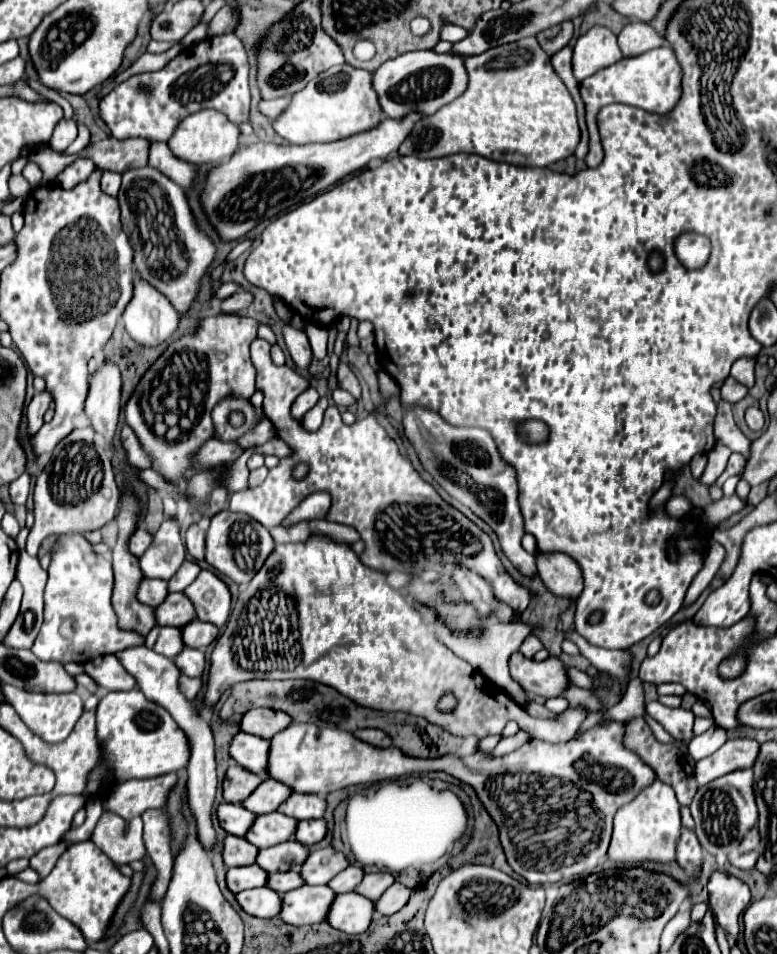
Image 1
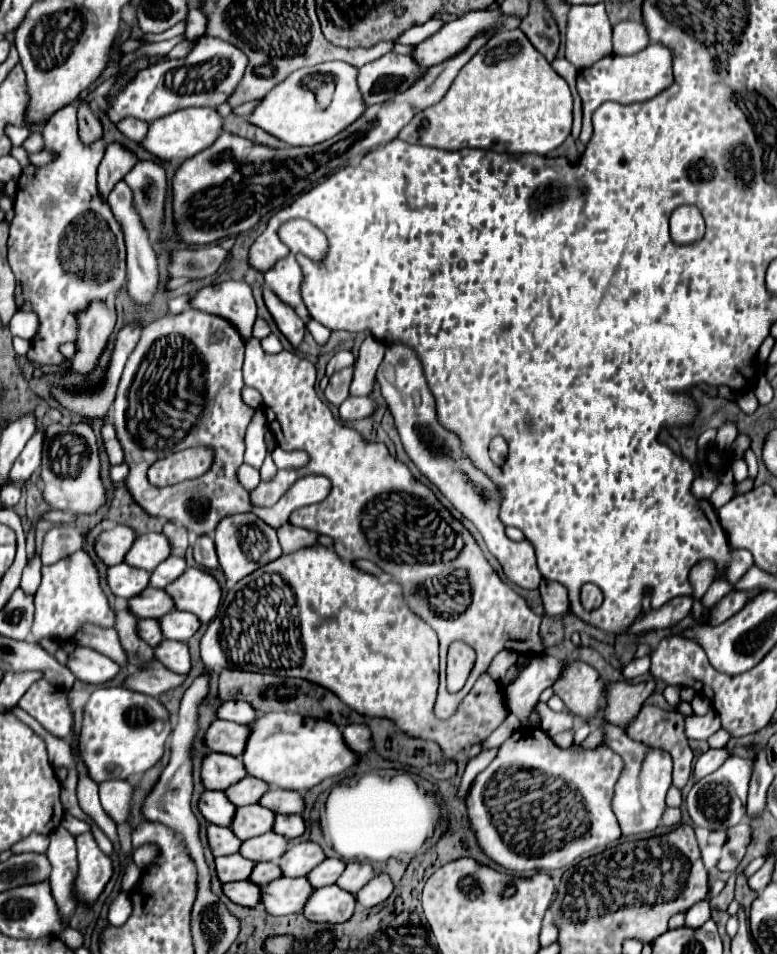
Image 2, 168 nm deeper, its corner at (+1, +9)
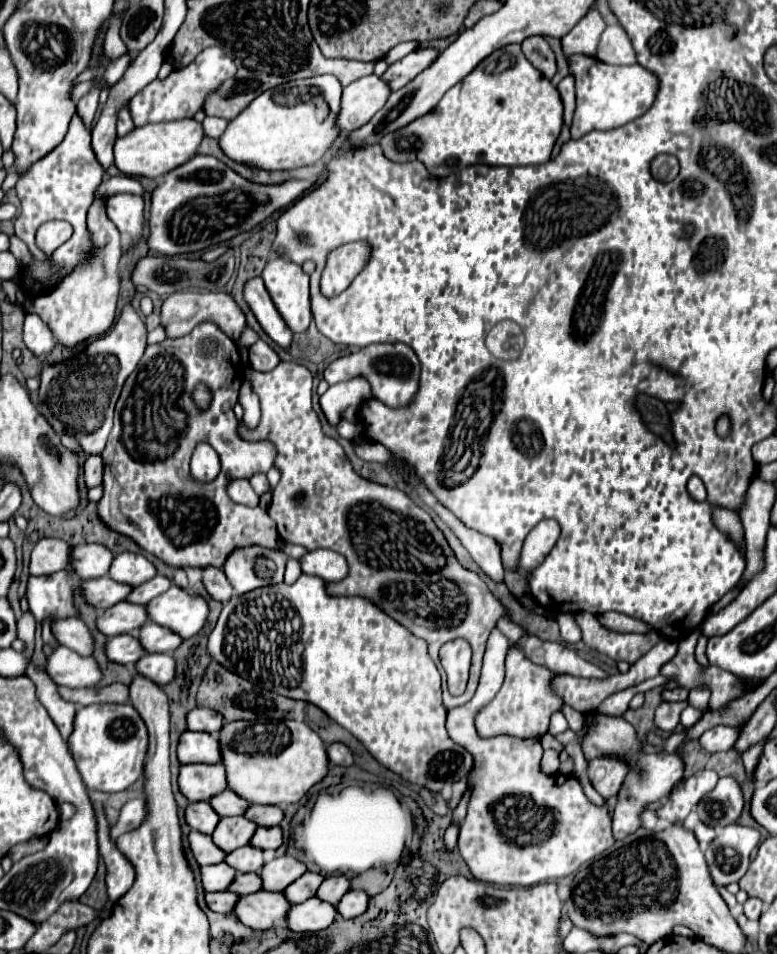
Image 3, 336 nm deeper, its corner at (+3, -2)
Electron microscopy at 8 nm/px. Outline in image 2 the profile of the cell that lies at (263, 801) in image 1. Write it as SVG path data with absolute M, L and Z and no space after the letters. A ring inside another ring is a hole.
M245 776L243 780L239 780L231 788L227 788L225 794L231 804L247 806L247 804L257 804L259 798L265 794L265 790L267 790L267 784L263 780L253 778L253 776Z

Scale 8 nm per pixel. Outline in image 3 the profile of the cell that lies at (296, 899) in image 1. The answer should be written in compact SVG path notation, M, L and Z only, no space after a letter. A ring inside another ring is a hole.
M257 891L253 895L243 895L241 903L235 907L235 915L251 929L271 929L275 923L285 921L291 903L283 891Z

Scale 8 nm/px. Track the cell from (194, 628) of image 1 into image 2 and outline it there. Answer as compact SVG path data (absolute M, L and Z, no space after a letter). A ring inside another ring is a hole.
M171 610L171 612L167 612L167 616L159 618L159 626L161 626L163 638L187 642L199 630L201 622L197 620L195 614L181 612L181 610Z

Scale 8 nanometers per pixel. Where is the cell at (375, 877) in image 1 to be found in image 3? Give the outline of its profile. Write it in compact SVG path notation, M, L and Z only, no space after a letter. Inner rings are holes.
M329 875L325 879L325 883L321 883L317 897L327 903L337 905L341 901L341 897L345 893L349 893L349 889L351 889L351 879L347 875Z

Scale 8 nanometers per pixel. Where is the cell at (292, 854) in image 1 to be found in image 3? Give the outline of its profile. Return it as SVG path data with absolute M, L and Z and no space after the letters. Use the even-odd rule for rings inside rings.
M245 845L237 851L231 851L225 857L225 863L229 863L239 873L261 873L261 867L265 865L263 851L253 845Z

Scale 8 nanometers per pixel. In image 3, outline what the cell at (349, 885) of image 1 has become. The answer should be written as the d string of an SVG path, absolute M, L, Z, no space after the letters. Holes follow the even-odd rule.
M307 871L305 875L301 875L297 881L293 881L293 883L285 889L285 897L287 897L293 905L303 903L303 901L315 897L317 887L323 883L323 879L325 879L323 873L311 873L311 871Z

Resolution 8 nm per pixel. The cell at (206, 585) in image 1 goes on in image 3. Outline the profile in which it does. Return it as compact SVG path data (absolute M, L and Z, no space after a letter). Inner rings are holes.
M173 585L169 591L147 603L147 613L153 623L169 627L187 639L189 635L197 635L207 623L209 605L191 589Z

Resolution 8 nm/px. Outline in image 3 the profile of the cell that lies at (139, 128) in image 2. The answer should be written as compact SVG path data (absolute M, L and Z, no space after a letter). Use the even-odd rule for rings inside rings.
M121 109L119 113L119 119L117 119L117 137L125 137L127 133L131 133L135 129L133 121L131 121L131 115L129 115L129 109Z

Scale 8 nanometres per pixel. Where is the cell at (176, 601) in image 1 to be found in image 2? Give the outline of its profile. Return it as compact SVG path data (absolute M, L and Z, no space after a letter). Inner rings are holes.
M145 588L145 592L141 592L139 596L133 596L131 600L127 600L127 608L137 618L159 620L161 616L165 616L167 612L173 610L173 602L171 602L171 598L167 596L165 590Z

